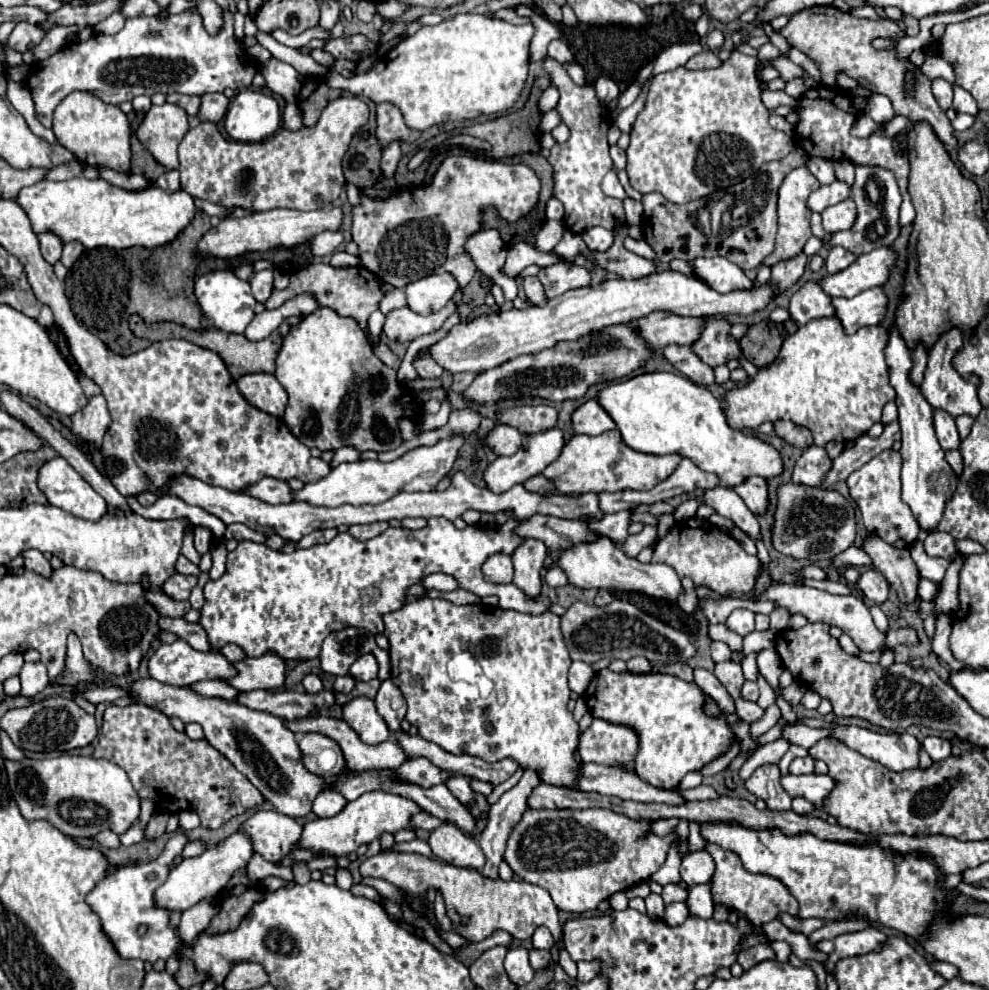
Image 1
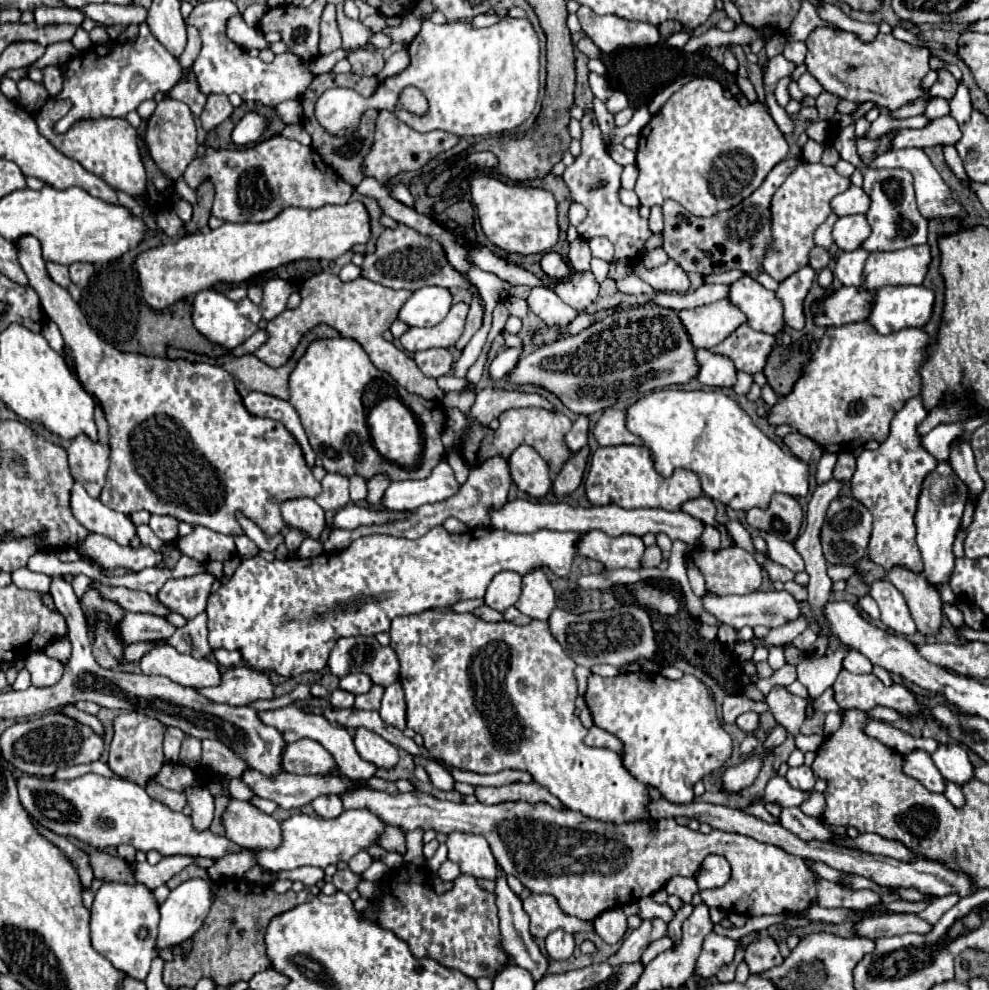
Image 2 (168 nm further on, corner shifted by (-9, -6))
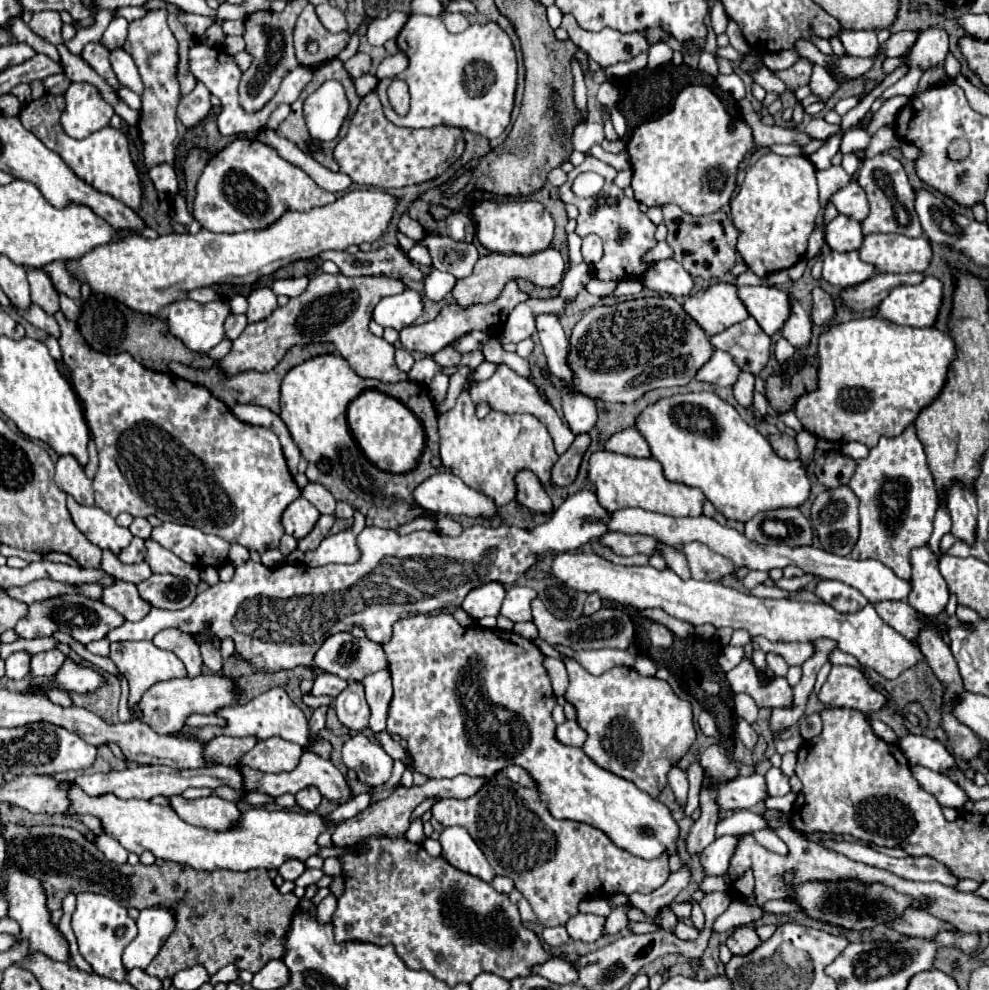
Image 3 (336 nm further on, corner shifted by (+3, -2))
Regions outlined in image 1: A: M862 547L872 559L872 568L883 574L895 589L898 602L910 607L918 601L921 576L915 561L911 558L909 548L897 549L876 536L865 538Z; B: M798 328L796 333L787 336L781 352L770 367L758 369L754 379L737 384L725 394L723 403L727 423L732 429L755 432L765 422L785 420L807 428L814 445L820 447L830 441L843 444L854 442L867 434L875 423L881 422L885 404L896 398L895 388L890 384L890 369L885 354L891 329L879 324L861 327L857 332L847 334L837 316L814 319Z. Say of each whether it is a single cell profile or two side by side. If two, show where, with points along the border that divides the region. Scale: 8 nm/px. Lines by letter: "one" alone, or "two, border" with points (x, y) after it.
A: one
B: one

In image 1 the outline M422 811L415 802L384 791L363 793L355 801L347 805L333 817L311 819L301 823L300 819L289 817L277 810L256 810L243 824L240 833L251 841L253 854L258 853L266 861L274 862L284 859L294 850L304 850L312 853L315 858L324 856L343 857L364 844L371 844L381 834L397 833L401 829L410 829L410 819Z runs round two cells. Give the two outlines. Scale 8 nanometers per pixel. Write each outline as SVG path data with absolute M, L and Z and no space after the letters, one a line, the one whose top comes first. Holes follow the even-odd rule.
M371 791L363 793L355 801L347 802L347 805L333 817L311 819L302 824L302 833L299 841L296 841L296 850L304 850L312 853L315 858L324 856L343 857L364 844L371 844L381 834L397 833L401 829L410 829L410 819L422 811L415 802L384 791Z
M257 809L240 825L239 831L251 841L253 854L258 853L266 861L273 863L284 859L286 855L290 855L296 850L295 843L299 841L300 833L302 833L302 824L300 819L283 815L277 810Z

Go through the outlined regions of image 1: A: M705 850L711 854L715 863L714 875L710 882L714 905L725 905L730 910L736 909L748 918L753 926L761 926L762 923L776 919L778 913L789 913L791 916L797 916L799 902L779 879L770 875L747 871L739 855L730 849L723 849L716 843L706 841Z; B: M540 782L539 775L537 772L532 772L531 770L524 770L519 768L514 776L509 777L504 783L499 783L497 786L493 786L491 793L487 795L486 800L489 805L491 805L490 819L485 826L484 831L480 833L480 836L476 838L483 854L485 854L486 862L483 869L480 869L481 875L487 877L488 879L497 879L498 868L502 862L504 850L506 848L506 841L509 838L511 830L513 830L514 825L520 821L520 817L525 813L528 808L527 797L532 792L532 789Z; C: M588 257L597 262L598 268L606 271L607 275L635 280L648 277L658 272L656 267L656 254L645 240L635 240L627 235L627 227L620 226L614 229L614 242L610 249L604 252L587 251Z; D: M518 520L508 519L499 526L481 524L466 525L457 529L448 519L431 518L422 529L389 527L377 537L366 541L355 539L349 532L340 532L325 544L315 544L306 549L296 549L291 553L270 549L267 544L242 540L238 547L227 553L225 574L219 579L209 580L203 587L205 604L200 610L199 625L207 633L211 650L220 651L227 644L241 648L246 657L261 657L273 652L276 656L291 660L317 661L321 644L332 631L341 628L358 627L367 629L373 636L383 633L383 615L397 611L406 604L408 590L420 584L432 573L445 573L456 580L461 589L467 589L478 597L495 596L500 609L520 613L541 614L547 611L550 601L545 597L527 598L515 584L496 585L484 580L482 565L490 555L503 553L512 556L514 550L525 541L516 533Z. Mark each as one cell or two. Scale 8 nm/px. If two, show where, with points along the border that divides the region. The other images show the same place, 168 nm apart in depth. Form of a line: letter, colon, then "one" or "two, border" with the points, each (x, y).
A: one
B: two, border (524, 770), (518, 781), (491, 805)
C: two, border (627, 235), (623, 240), (625, 248), (655, 260)
D: one

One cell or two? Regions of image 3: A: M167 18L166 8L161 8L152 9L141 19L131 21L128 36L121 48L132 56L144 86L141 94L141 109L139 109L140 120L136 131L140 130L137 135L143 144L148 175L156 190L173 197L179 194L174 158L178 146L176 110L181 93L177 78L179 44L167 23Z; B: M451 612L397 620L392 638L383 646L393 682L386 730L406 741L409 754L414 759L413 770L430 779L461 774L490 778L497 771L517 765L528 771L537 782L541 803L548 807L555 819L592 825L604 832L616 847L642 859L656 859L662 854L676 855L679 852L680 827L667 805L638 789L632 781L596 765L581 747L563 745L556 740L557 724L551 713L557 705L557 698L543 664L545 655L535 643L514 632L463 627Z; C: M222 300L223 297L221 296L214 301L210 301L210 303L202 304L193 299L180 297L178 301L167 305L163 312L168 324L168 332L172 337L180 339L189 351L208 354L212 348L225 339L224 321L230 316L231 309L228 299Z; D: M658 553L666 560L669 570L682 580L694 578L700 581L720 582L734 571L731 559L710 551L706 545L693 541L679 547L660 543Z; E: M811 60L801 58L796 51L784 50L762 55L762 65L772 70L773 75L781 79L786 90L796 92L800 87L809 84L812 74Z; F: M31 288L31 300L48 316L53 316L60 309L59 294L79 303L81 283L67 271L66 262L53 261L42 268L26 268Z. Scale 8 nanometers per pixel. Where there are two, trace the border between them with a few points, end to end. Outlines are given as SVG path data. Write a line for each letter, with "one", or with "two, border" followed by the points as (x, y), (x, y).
A: two, border (174, 165), (169, 162), (158, 162), (147, 168)
B: one
C: one
D: two, border (678, 547), (687, 560), (691, 577)
E: two, border (801, 58), (787, 68), (773, 72)
F: two, border (40, 269), (47, 274), (51, 284), (59, 293)

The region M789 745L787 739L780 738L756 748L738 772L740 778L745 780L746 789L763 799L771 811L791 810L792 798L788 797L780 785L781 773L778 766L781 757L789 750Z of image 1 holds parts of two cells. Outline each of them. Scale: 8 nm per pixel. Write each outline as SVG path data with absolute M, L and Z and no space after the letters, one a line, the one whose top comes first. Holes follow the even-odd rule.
M785 738L777 739L773 743L756 748L747 758L747 762L740 768L738 774L741 779L747 780L757 767L768 764L779 764L779 760L789 750L789 741Z
M778 764L761 765L745 780L748 791L763 799L767 808L776 812L791 810L791 797L780 785L781 773Z

